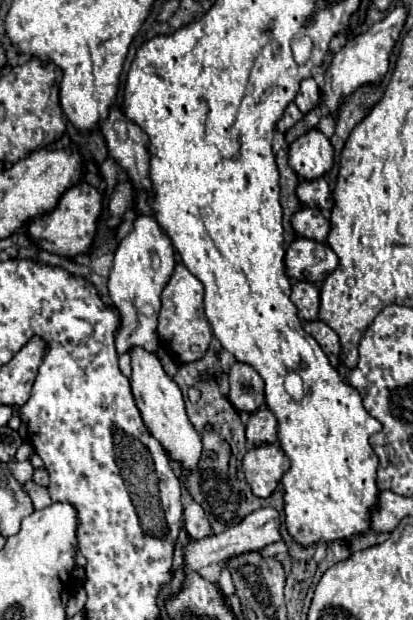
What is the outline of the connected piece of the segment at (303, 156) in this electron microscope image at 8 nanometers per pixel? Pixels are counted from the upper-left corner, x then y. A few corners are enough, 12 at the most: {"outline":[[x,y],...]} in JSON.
{"outline":[[318,128],[288,148],[288,164],[304,180],[332,168],[334,148]]}

